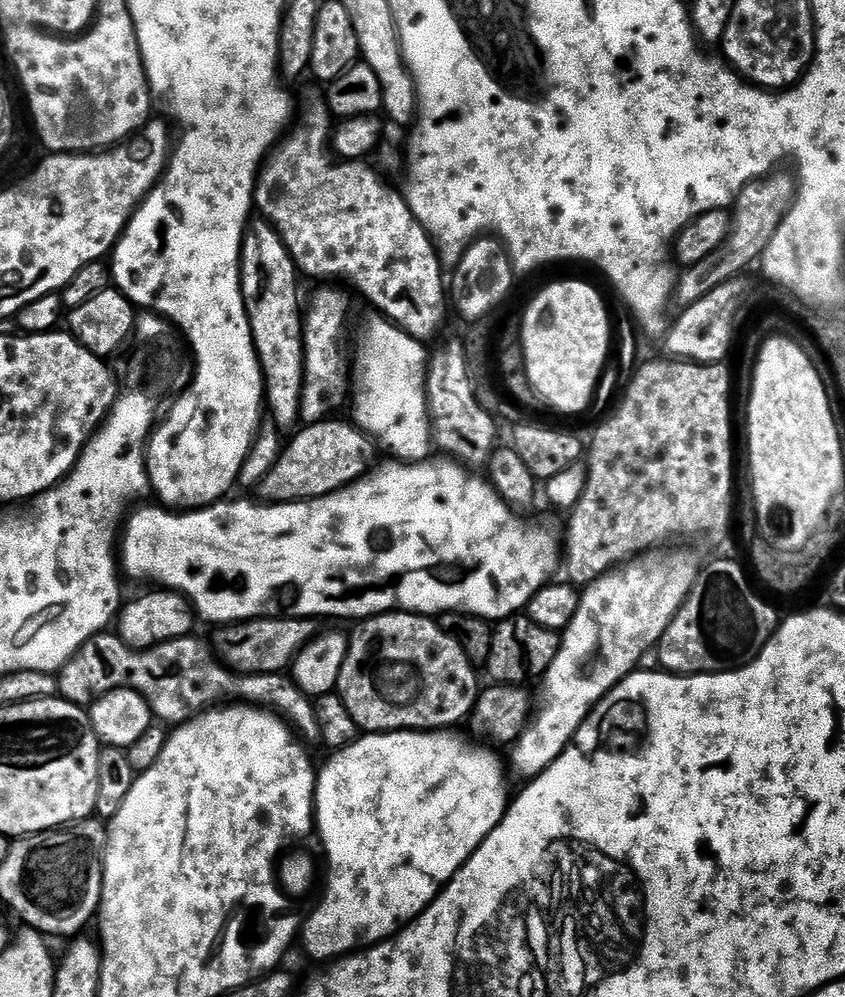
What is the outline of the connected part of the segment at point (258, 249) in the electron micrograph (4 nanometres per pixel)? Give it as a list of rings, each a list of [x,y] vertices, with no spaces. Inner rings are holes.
[[[253,219],[240,248],[240,289],[244,295],[244,309],[250,322],[256,357],[264,372],[266,412],[272,415],[269,416],[271,423],[284,434],[291,433],[301,423],[300,395],[305,377],[304,316],[296,276],[297,266],[280,235],[267,220]]]

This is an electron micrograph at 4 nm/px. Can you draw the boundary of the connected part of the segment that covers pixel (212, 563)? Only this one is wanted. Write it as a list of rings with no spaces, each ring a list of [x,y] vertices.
[[[429,458],[419,462],[391,462],[392,464],[377,463],[375,467],[364,473],[363,476],[358,477],[353,484],[348,484],[344,488],[339,488],[337,492],[331,492],[325,496],[319,496],[313,500],[300,500],[297,504],[268,504],[267,506],[260,506],[264,508],[255,508],[248,500],[232,500],[233,498],[225,498],[215,504],[208,505],[207,508],[197,508],[195,510],[176,511],[169,510],[164,506],[155,506],[156,508],[144,508],[141,512],[133,511],[130,519],[127,521],[126,527],[122,532],[122,568],[129,572],[138,580],[144,580],[149,576],[152,580],[157,580],[157,585],[163,586],[168,590],[175,590],[183,592],[192,602],[193,609],[198,613],[201,621],[209,620],[212,626],[219,626],[222,624],[234,624],[238,620],[258,620],[261,618],[321,618],[320,616],[349,616],[352,622],[360,622],[369,616],[381,616],[384,612],[415,612],[421,616],[429,618],[435,617],[437,614],[446,612],[463,612],[469,616],[478,616],[489,622],[499,622],[507,620],[510,616],[515,616],[521,610],[527,609],[529,602],[534,598],[534,594],[538,594],[538,590],[542,590],[545,584],[553,579],[552,576],[562,564],[562,544],[556,541],[556,536],[548,528],[543,528],[540,524],[531,524],[528,520],[523,520],[519,516],[519,511],[514,510],[513,505],[507,502],[496,493],[496,489],[492,487],[491,483],[483,475],[471,476],[469,469],[463,463],[457,462],[452,458],[440,458],[444,460],[435,460]]]

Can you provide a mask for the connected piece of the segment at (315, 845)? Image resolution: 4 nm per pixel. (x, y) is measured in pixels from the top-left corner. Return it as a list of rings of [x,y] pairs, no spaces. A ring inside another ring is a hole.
[[[312,805],[308,810],[308,828],[302,832],[292,832],[292,836],[284,836],[284,844],[280,844],[280,848],[276,848],[276,852],[272,852],[272,860],[268,860],[268,864],[272,864],[272,886],[276,888],[278,896],[284,896],[284,904],[280,904],[280,908],[276,908],[276,913],[259,914],[256,908],[253,909],[252,919],[248,920],[248,924],[240,924],[240,928],[244,928],[244,936],[236,936],[236,940],[244,940],[244,944],[254,944],[254,938],[266,938],[266,932],[270,930],[278,930],[278,926],[294,926],[294,931],[299,935],[303,929],[303,924],[308,917],[320,911],[326,899],[328,899],[328,888],[330,887],[330,862],[326,858],[318,859],[317,856],[321,851],[320,833],[316,831],[316,820],[318,818],[318,808]],[[292,856],[306,856],[310,862],[310,880],[308,886],[302,892],[292,892],[286,888],[284,884],[284,864],[288,858]]]

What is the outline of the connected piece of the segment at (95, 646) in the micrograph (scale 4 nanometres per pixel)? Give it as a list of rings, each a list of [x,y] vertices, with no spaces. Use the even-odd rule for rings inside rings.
[[[101,634],[92,636],[76,652],[76,655],[64,663],[58,673],[58,692],[63,699],[72,704],[91,706],[98,698],[107,692],[119,688],[133,688],[140,697],[152,708],[152,715],[157,721],[168,726],[183,724],[193,714],[223,701],[225,698],[241,698],[246,702],[253,702],[269,710],[275,710],[285,721],[291,722],[301,733],[317,733],[316,715],[312,709],[313,701],[305,696],[304,691],[297,686],[296,681],[284,674],[262,674],[261,676],[242,676],[233,674],[225,668],[207,647],[204,648],[192,636],[184,636],[180,640],[171,640],[153,648],[135,649],[121,642],[119,635]]]

